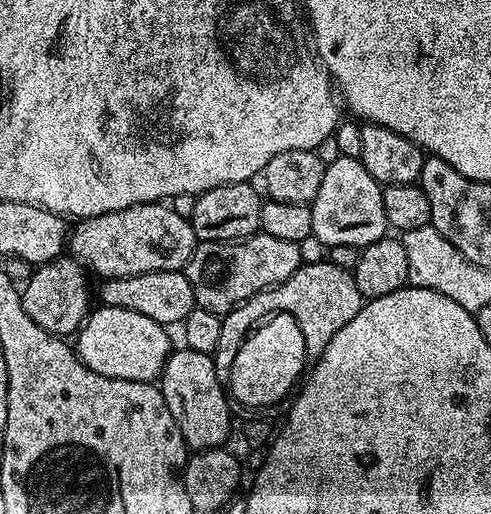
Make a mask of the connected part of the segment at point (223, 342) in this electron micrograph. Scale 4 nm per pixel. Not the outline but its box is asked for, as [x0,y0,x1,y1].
[213,261,363,381]

